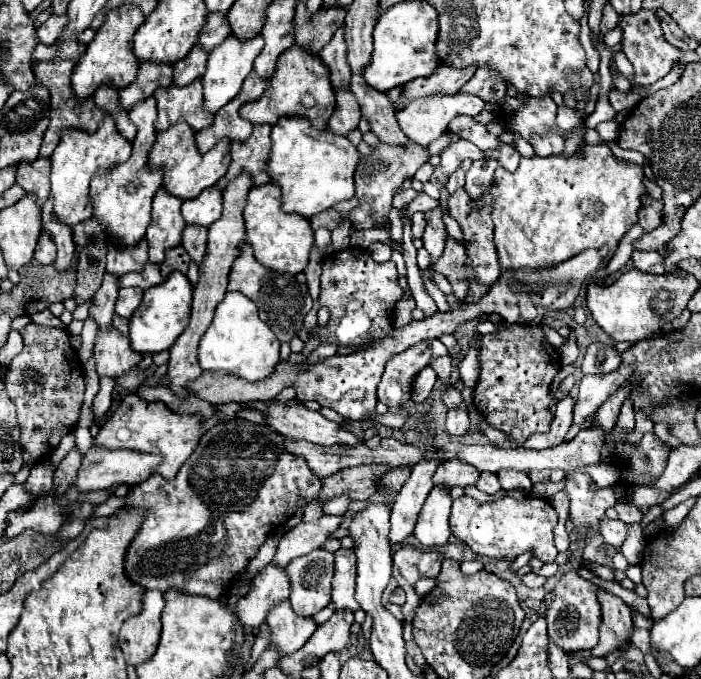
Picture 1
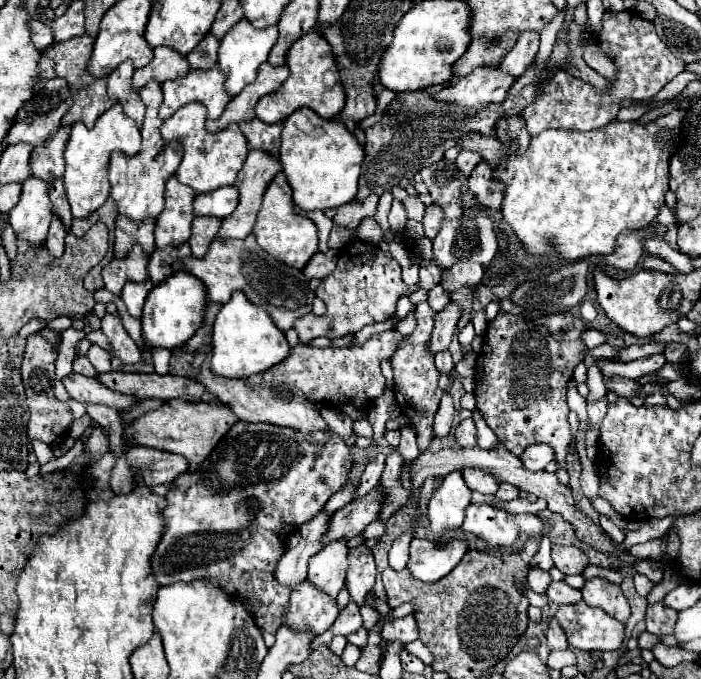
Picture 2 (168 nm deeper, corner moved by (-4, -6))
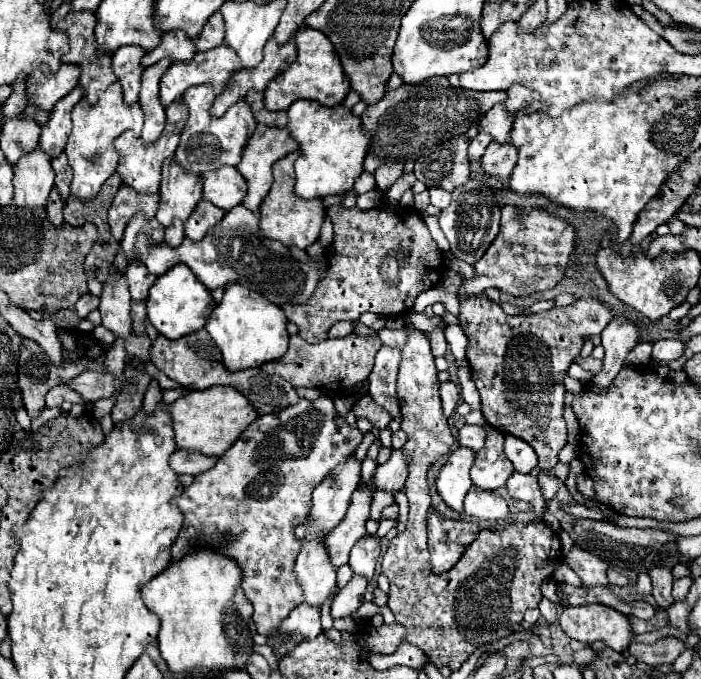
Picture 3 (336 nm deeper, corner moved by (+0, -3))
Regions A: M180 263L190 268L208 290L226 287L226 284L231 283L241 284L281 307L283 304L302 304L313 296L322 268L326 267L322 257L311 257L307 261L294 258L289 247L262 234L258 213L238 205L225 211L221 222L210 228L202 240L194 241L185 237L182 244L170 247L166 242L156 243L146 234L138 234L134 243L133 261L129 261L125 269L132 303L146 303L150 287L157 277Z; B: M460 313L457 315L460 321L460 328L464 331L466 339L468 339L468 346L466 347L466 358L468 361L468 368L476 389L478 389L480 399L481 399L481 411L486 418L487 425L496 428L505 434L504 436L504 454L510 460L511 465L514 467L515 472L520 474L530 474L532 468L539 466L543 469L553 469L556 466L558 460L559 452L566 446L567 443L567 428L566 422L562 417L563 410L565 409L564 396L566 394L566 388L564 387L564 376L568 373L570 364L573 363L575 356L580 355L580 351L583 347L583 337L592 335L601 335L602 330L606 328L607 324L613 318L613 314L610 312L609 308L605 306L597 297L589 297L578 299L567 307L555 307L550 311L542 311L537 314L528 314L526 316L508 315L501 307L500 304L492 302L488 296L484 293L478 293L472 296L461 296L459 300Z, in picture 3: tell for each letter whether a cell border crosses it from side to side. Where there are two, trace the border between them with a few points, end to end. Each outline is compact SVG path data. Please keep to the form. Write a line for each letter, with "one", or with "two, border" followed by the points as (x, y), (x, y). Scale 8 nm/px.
A: two, border (133, 261), (141, 261), (157, 276)
B: two, border (505, 435), (511, 434), (522, 439), (535, 453), (538, 460), (537, 465)

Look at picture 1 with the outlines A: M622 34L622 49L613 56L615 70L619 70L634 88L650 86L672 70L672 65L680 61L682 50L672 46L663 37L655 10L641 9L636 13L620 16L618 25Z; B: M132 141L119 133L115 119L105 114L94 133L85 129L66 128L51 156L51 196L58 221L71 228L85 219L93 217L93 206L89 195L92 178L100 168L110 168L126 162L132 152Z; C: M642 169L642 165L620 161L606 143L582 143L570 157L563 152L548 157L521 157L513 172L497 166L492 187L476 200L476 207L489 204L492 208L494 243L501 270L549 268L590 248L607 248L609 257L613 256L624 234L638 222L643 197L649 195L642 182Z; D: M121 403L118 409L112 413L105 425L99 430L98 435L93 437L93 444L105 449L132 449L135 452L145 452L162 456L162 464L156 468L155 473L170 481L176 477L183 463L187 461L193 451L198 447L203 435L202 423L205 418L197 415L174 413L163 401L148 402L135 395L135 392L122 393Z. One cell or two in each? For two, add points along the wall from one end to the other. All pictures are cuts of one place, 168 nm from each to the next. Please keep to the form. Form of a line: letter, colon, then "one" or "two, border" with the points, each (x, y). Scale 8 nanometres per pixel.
A: two, border (623, 51), (633, 69), (633, 83)
B: one
C: one
D: one

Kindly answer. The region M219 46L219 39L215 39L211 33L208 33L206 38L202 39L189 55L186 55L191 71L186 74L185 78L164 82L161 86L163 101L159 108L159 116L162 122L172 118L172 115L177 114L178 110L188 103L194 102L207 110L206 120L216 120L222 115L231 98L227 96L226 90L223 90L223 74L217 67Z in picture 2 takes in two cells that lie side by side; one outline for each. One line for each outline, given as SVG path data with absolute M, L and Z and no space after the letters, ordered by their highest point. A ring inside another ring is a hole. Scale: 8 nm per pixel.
M208 33L197 47L186 55L190 70L209 71L213 70L213 67L217 67L219 46L219 39L215 39L211 33Z
M213 67L213 70L209 71L191 70L185 78L164 82L161 91L163 92L163 101L159 108L159 116L162 122L172 118L172 115L177 114L178 110L188 103L194 102L199 103L207 110L206 120L216 120L222 115L231 100L227 96L226 90L223 90L223 74L218 67Z

